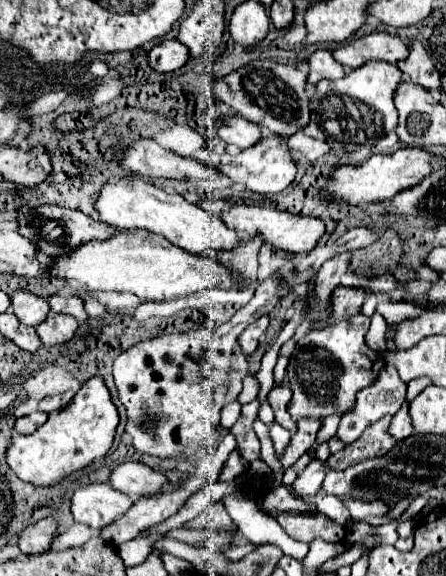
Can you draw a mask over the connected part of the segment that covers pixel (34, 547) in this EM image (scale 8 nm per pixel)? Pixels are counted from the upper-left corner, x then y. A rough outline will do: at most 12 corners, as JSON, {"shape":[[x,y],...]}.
{"shape":[[42,519],[18,533],[24,555],[48,551],[58,535],[54,519]]}

